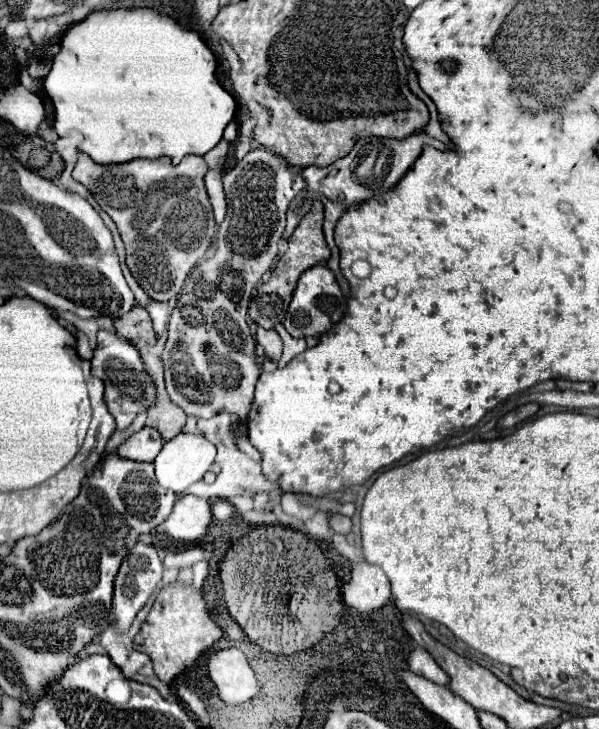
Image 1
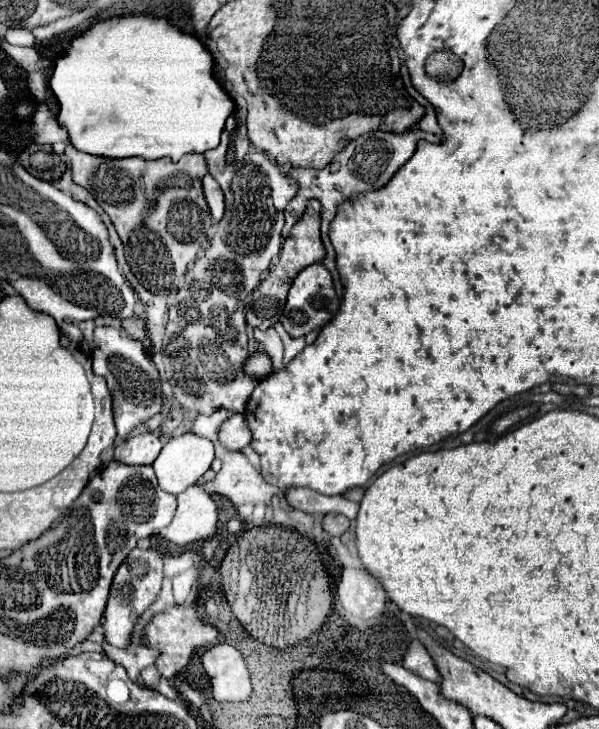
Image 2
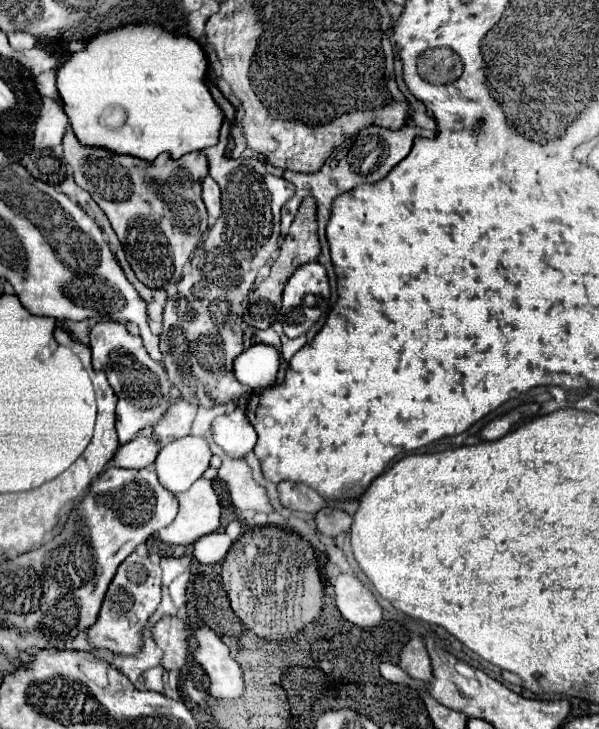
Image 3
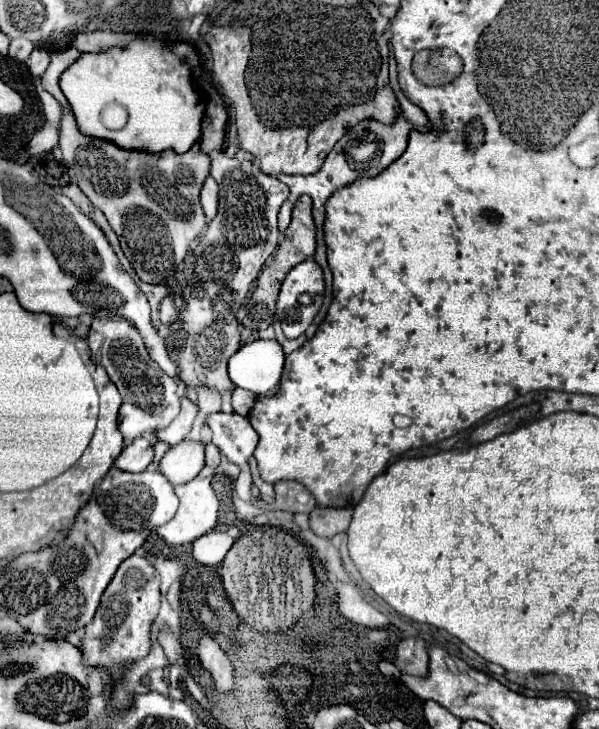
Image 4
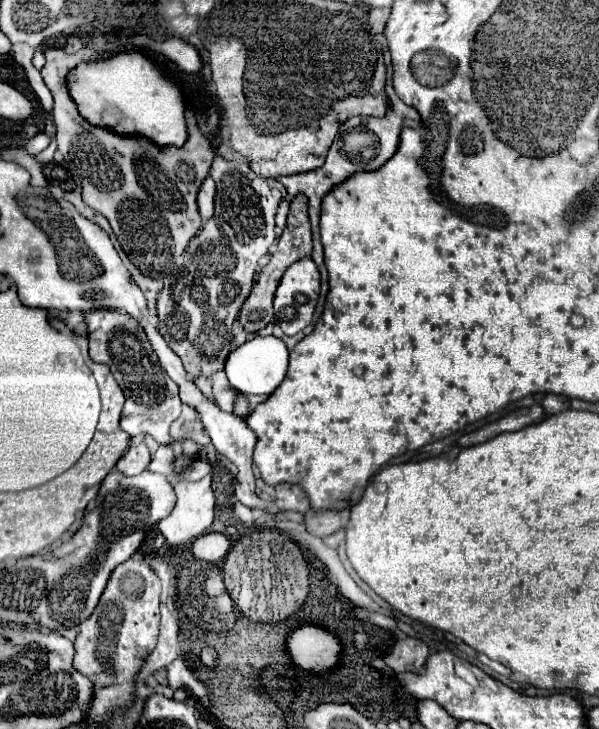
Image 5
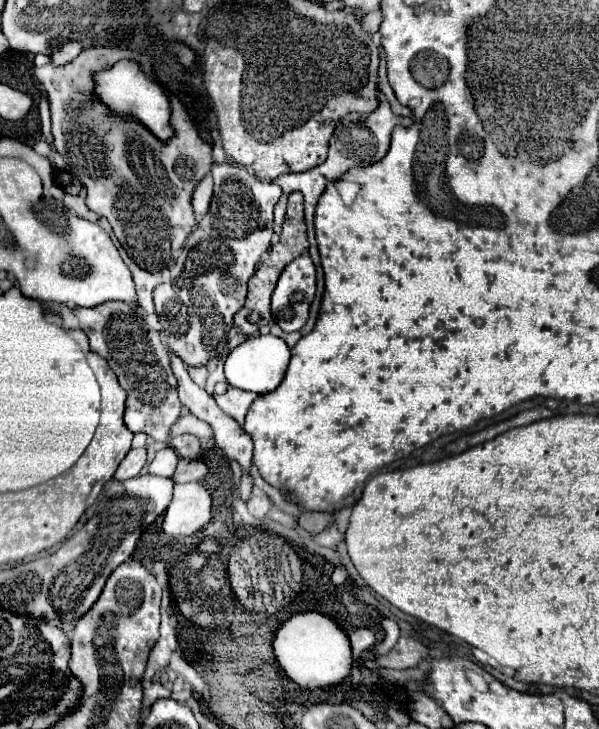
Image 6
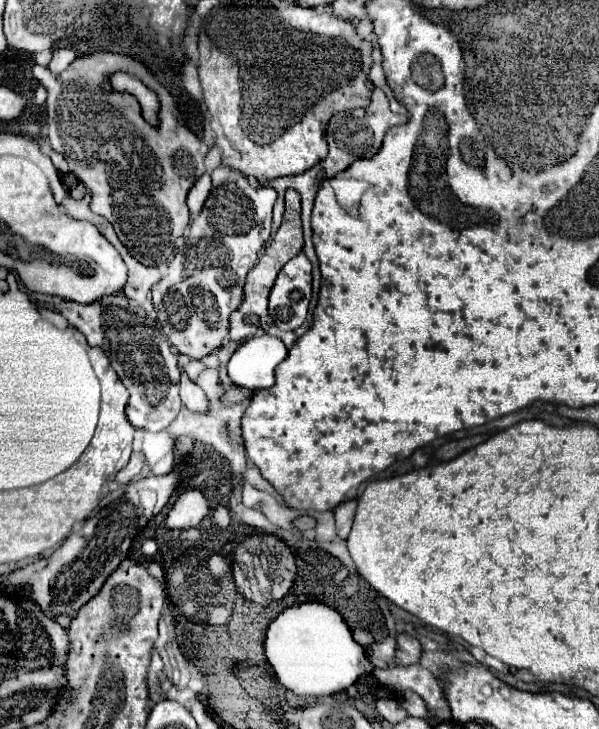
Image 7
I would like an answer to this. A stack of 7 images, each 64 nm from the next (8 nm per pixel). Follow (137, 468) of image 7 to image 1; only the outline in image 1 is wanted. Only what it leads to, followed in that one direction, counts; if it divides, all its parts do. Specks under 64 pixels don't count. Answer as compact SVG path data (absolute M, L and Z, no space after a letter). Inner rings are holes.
M142 428L120 446L120 456L134 462L154 462L162 450L162 438L154 428Z

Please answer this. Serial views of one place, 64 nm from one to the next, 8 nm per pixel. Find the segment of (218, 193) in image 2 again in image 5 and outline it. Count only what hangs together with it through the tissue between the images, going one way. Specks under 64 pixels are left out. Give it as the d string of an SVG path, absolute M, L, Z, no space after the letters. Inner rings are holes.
M208 176L202 186L200 186L200 192L198 192L198 212L202 216L202 220L208 220L214 212L214 192L216 192L216 186L214 186L214 180Z

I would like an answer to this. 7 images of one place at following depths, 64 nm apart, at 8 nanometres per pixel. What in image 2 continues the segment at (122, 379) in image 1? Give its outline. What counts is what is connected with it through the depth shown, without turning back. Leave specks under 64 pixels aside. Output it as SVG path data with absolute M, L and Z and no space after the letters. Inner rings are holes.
M96 326L94 344L96 344L96 348L92 350L94 374L100 374L106 378L114 398L114 420L116 420L118 436L126 438L136 426L160 414L162 374L156 368L156 364L150 360L148 352L144 352L144 346L140 344L140 340L128 338L122 328Z

